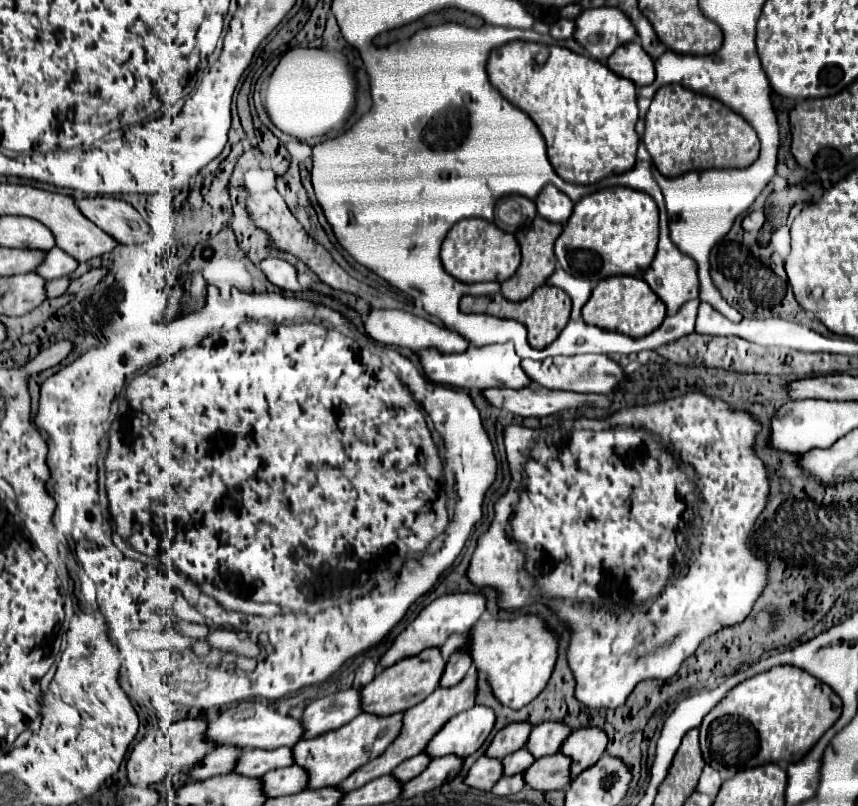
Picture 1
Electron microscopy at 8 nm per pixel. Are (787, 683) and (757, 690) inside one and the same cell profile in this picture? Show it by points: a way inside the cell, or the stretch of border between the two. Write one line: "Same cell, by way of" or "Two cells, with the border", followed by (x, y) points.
Same cell, by way of (773, 690)

